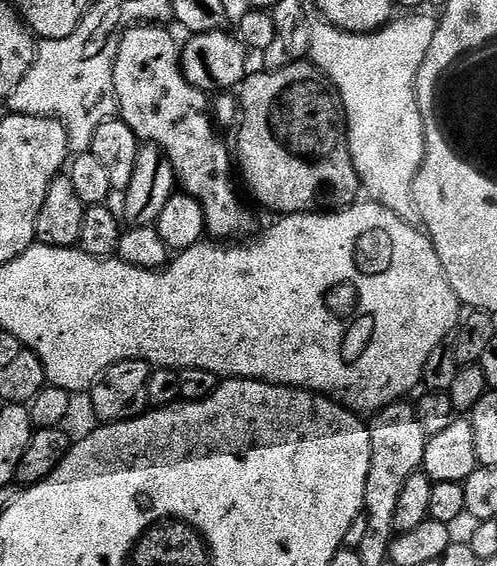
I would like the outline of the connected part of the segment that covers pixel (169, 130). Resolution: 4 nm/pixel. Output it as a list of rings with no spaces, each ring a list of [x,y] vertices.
[[[140,22],[128,27],[118,37],[113,66],[113,86],[118,119],[125,121],[139,141],[155,144],[166,154],[182,191],[188,196],[197,198],[197,202],[201,202],[205,210],[207,232],[215,235],[212,237],[219,242],[250,237],[247,235],[250,234],[255,220],[251,217],[250,210],[243,205],[238,190],[235,189],[237,172],[233,167],[232,149],[231,152],[227,149],[226,142],[219,137],[220,129],[216,121],[209,115],[208,93],[193,87],[185,78],[181,63],[180,41],[175,41],[174,34],[167,29],[167,26],[159,22]]]

